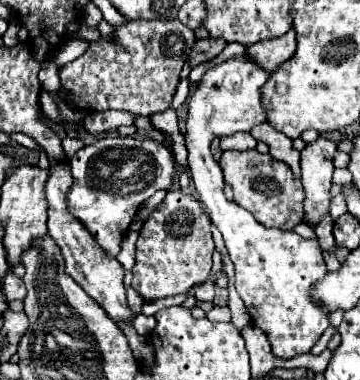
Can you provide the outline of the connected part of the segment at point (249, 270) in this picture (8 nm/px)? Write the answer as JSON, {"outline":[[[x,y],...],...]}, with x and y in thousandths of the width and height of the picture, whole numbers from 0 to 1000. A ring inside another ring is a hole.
{"outline":[[[681,139],[586,176],[525,261],[514,382],[525,397],[531,471],[553,524],[569,550],[581,550],[586,587],[614,608],[653,697],[653,755],[664,782],[675,787],[703,850],[742,882],[758,934],[775,945],[814,945],[819,934],[864,924],[914,861],[903,803],[875,792],[864,776],[875,745],[914,718],[897,661],[881,634],[847,629],[819,608],[714,587],[686,550],[636,529],[619,503],[619,455],[581,397],[592,361],[692,345],[703,329],[736,318],[719,229],[731,229],[742,203],[747,192],[692,161]]]}

